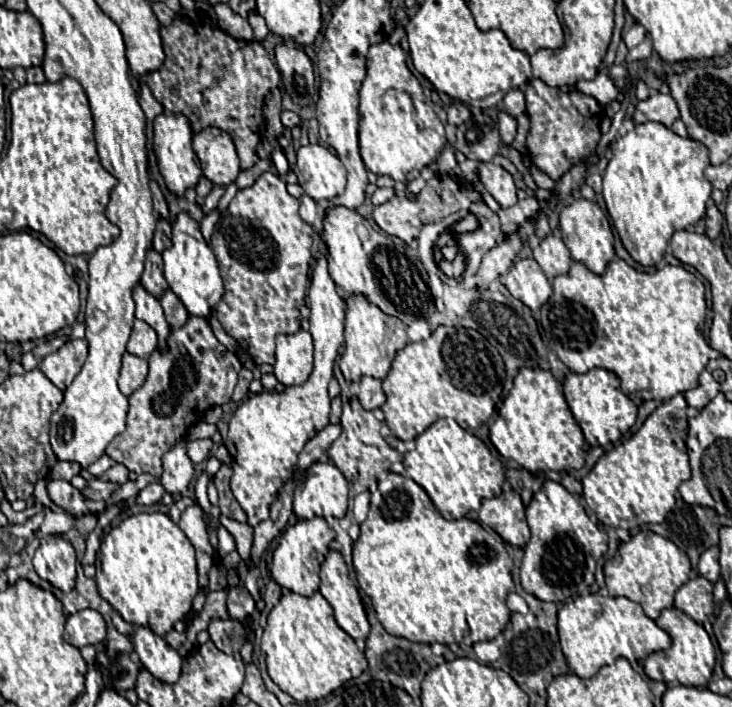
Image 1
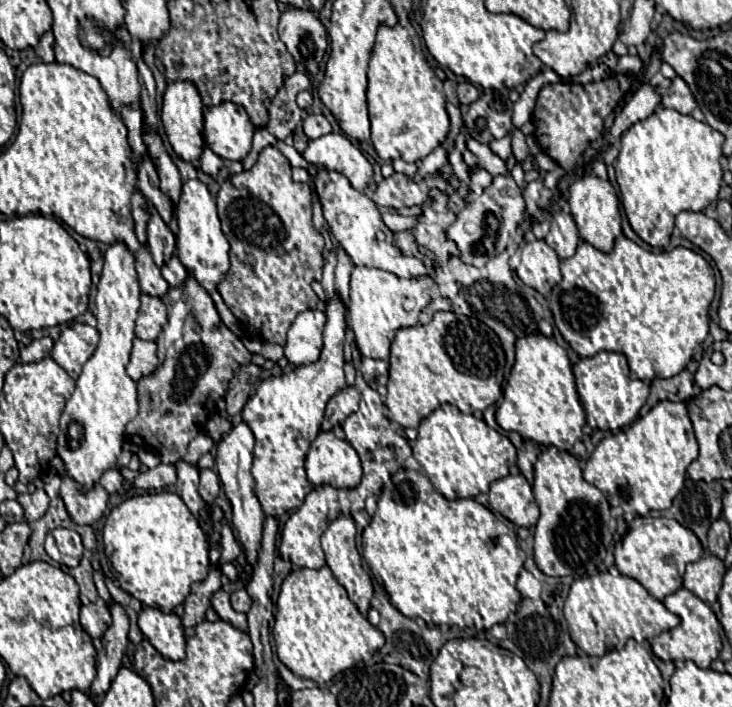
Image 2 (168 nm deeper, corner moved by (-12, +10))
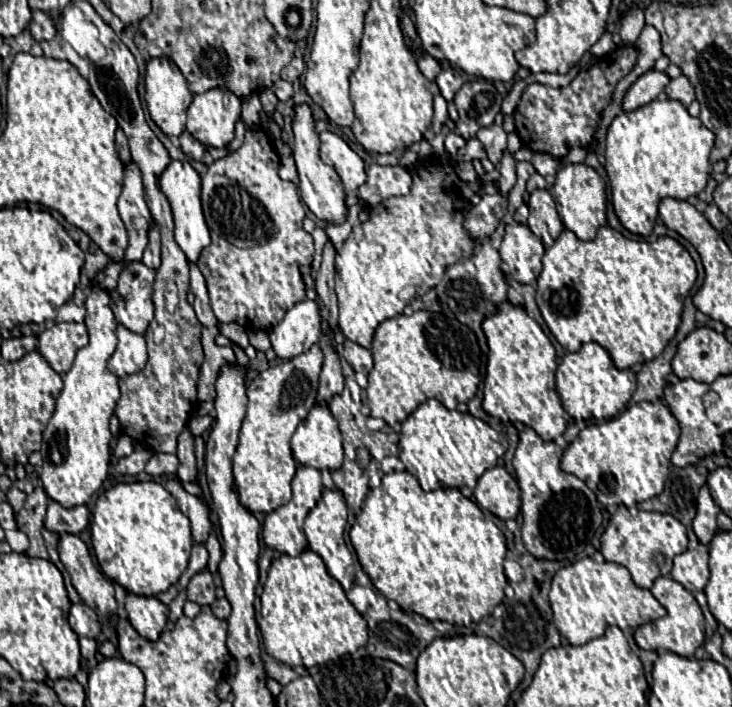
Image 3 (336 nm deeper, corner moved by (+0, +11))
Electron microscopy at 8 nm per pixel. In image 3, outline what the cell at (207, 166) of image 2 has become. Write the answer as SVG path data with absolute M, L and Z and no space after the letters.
M184 130L184 132L180 134L180 148L184 150L186 156L190 156L190 158L194 158L194 160L202 160L202 156L204 156L204 152L206 152L206 148L204 148L188 130Z

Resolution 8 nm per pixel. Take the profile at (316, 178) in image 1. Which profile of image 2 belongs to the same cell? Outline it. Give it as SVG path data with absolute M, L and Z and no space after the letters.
M330 133L310 141L302 153L316 169L328 169L344 173L356 191L364 191L372 181L372 167L362 151L344 135Z

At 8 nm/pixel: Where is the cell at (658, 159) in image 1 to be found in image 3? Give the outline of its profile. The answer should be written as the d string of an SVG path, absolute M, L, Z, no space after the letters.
M660 96L642 108L636 108L632 112L620 112L610 124L606 134L604 168L610 178L612 204L622 226L632 234L648 236L654 228L654 222L658 216L658 204L662 198L670 196L678 200L688 200L690 196L700 194L708 182L708 174L710 174L708 158L710 158L712 146L714 146L714 134L698 118L690 116L686 106L680 104L680 100Z

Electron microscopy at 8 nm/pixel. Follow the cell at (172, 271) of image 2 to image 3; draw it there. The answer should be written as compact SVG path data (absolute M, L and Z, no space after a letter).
M152 222L152 228L148 232L148 246L144 250L144 258L142 262L150 268L158 268L160 266L160 228L156 222Z

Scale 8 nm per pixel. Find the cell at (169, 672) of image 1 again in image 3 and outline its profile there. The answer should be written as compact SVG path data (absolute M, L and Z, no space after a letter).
M128 594L126 598L128 620L138 630L140 636L156 640L168 620L168 606L162 604L156 596L136 596Z

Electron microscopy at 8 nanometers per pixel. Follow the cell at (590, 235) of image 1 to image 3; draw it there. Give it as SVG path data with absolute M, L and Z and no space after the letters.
M586 164L562 166L556 174L552 194L556 200L556 210L560 214L560 220L580 240L592 240L596 236L596 230L606 224L606 184L596 174L594 168Z

